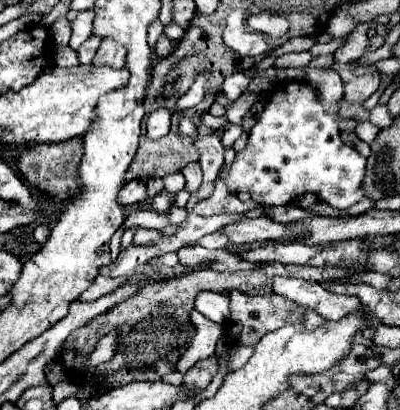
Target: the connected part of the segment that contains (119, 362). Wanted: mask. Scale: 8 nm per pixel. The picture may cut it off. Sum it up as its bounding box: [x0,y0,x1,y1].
[51,262,367,390]

